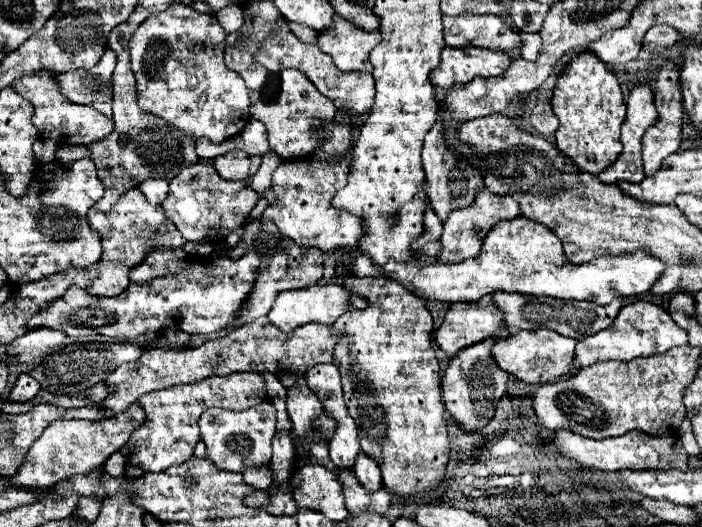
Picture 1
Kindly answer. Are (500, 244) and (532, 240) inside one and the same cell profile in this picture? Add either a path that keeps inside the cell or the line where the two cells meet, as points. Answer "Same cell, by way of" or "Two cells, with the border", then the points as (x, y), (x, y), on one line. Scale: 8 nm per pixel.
Same cell, by way of (529, 246)

